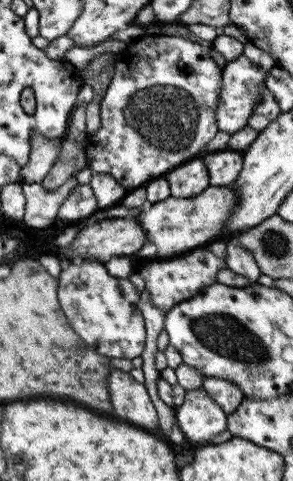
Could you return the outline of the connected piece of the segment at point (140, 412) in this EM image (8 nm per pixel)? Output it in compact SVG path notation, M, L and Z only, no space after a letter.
M111 368L107 378L112 409L123 420L144 430L157 431L159 419L147 388L130 373Z

